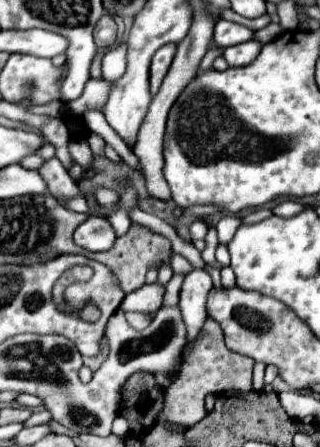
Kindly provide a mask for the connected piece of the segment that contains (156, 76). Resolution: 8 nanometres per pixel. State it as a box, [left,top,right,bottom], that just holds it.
[149,45,175,95]

